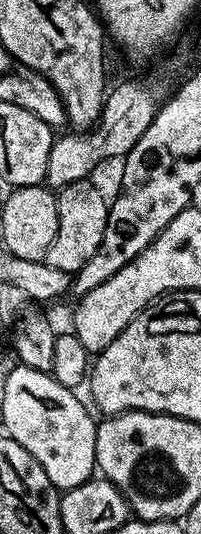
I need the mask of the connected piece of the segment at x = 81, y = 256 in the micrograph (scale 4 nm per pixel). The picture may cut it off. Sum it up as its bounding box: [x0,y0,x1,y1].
[44,179,109,273]

